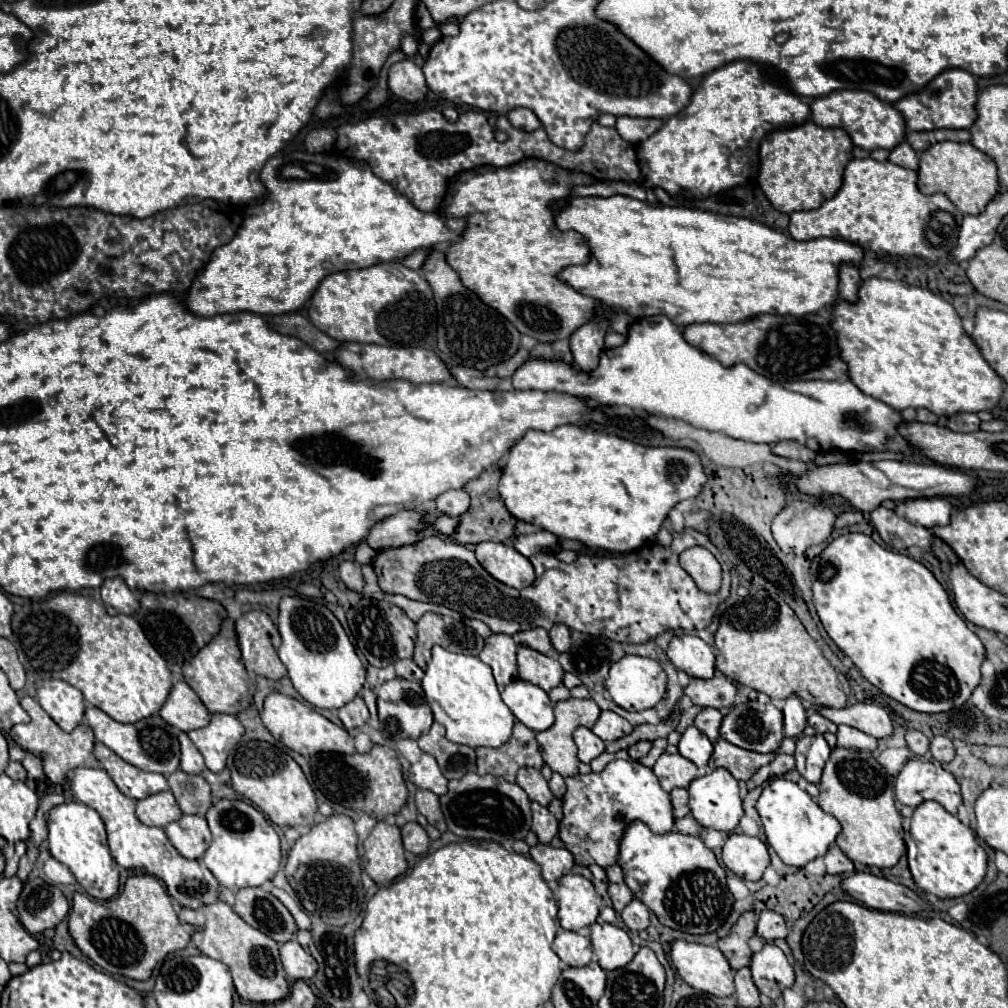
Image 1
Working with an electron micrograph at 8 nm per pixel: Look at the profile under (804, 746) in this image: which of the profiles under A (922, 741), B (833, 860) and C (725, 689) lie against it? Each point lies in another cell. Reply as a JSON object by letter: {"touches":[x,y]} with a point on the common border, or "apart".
{"A":"apart","B":"apart","C":"apart"}

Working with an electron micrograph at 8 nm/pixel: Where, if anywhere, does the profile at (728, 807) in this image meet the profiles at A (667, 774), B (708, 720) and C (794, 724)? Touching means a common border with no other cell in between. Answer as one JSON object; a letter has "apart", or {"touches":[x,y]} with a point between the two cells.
{"A":{"touches":[694,779]},"B":"apart","C":"apart"}

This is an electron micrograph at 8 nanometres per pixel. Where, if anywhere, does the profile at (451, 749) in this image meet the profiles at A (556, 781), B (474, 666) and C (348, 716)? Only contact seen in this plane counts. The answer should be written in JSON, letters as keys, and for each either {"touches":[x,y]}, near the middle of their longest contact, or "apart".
{"A":"apart","B":{"touches":[449,739]},"C":"apart"}

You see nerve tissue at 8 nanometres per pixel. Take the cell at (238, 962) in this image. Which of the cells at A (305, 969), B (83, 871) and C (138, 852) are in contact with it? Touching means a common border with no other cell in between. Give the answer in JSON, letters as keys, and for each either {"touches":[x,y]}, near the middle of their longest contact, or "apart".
{"A":{"touches":[282,965]},"B":"apart","C":{"touches":[199,907]}}

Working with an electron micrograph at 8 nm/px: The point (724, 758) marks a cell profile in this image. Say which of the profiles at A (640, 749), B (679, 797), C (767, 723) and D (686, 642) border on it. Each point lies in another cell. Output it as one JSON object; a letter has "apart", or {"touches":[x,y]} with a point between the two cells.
{"A":"apart","B":"apart","C":{"touches":[744,748]},"D":"apart"}

